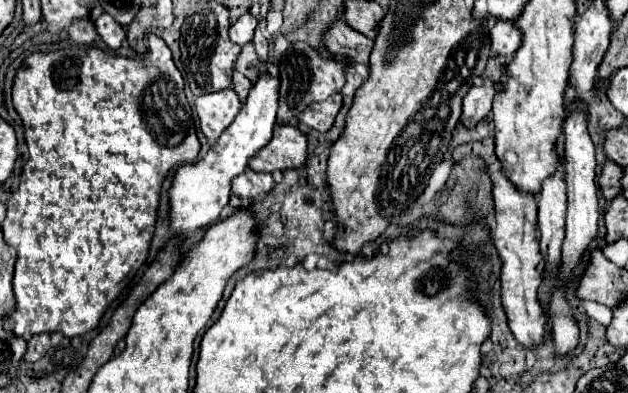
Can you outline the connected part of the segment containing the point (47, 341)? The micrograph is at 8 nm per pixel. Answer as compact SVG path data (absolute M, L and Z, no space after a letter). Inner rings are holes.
M37 334L37 336L29 338L25 360L27 360L27 362L37 362L39 358L43 358L43 354L47 352L47 348L51 348L51 338L49 338L49 334Z

